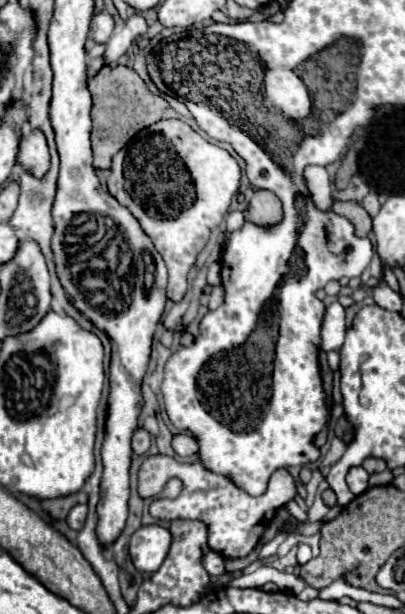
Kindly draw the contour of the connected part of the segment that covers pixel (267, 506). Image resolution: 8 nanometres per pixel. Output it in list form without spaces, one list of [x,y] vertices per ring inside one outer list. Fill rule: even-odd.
[[[148,456],[140,470],[138,470],[138,496],[140,498],[152,498],[156,496],[168,478],[180,478],[184,488],[178,494],[176,500],[164,500],[162,502],[162,512],[150,512],[150,516],[158,520],[168,520],[172,522],[174,518],[186,518],[186,520],[204,520],[208,524],[208,546],[222,554],[224,558],[244,558],[248,556],[254,546],[258,544],[260,536],[264,534],[268,522],[274,518],[276,510],[280,510],[286,502],[294,500],[298,490],[296,482],[290,476],[286,468],[276,470],[270,478],[268,490],[262,496],[250,496],[244,490],[240,490],[230,478],[214,474],[206,470],[200,462],[176,462],[170,456]]]

